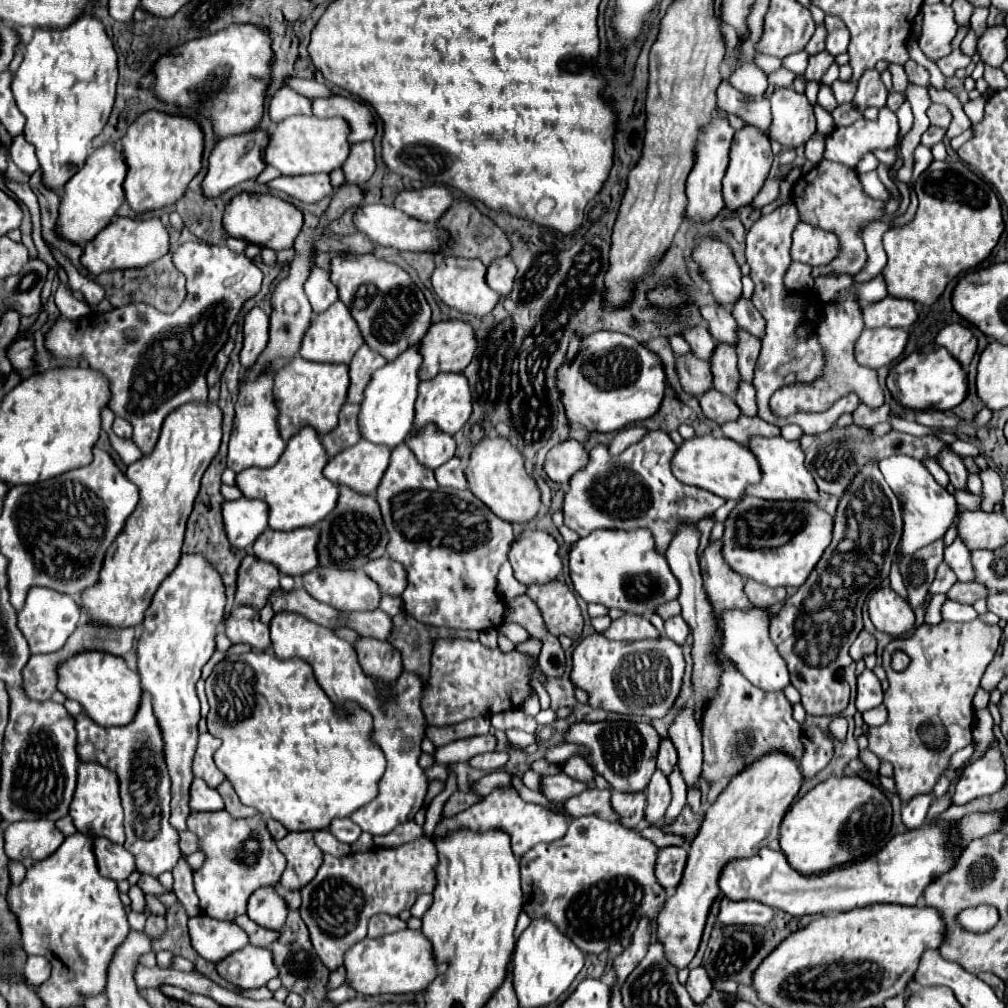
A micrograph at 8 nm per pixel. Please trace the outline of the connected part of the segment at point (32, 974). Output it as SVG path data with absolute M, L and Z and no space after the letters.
M27 957L23 973L17 973L25 985L41 985L51 975L51 965L45 957Z

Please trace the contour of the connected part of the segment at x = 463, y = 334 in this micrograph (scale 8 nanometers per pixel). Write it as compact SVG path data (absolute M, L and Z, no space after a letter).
M461 319L433 323L421 339L421 355L421 381L437 373L461 373L475 355L475 329Z

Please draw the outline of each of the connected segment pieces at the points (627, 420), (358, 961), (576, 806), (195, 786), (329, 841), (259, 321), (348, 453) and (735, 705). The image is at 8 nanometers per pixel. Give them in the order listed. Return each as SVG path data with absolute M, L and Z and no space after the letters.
M599 331L583 339L575 361L563 363L557 377L567 419L599 433L619 431L625 425L653 417L667 389L667 375L659 355L623 333L609 331Z
M403 929L377 939L365 937L347 951L343 967L345 981L351 983L349 987L361 995L419 993L431 983L431 979L435 979L435 975L439 975L439 971L443 971L443 965L435 965L427 937L413 929Z
M593 789L593 791L583 791L581 795L571 797L563 805L565 813L569 813L573 819L583 817L583 815L595 815L605 821L617 821L619 817L611 809L611 793L607 789Z
M193 779L191 791L189 791L189 807L193 811L219 811L223 809L221 795L211 789L203 779Z
M315 831L315 843L323 853L329 853L329 855L335 855L335 857L343 857L351 851L347 843L337 841L329 831Z
M253 307L245 315L243 337L245 339L243 339L239 361L241 361L241 367L247 371L255 365L257 357L261 355L261 351L267 347L267 341L269 341L269 317L259 307Z
M361 439L357 445L329 459L323 473L337 485L347 485L357 493L373 495L375 487L379 487L379 479L387 469L389 455L389 447Z
M723 659L723 675L717 697L711 701L711 707L703 713L703 773L709 783L715 783L723 777L737 775L745 765L765 755L767 751L787 751L801 759L801 727L793 719L791 703L781 691L767 693L751 685L743 675Z

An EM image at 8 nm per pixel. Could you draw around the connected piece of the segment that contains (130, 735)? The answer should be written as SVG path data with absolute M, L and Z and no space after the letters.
M143 691L135 719L123 727L101 727L85 713L81 713L73 719L75 719L75 731L77 731L77 755L79 755L79 759L85 763L101 763L103 767L111 769L117 775L119 795L121 795L121 803L125 809L125 835L127 835L125 847L135 857L137 871L141 875L151 875L151 877L159 877L163 871L171 871L175 867L177 859L181 857L181 851L177 845L179 835L169 823L171 777L167 771L167 763L163 759L163 735L159 731L159 723L155 723L155 715L151 711L151 699L147 699L147 691Z

